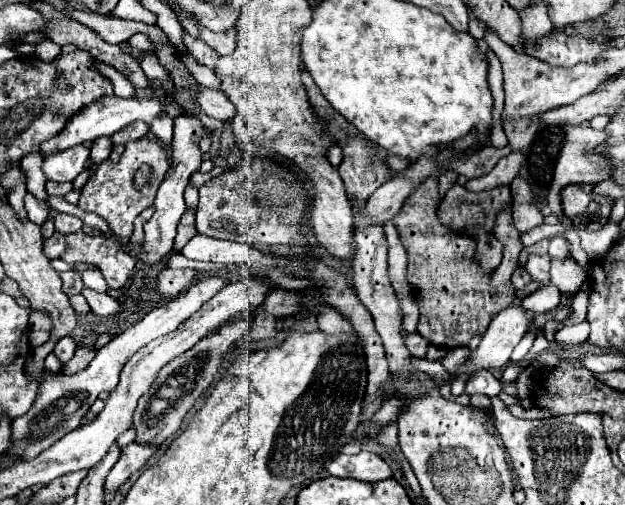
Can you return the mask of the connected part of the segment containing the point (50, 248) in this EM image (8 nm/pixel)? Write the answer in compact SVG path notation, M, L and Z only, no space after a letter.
M54 232L52 238L43 243L43 253L50 259L60 258L66 252L66 236L60 232Z

